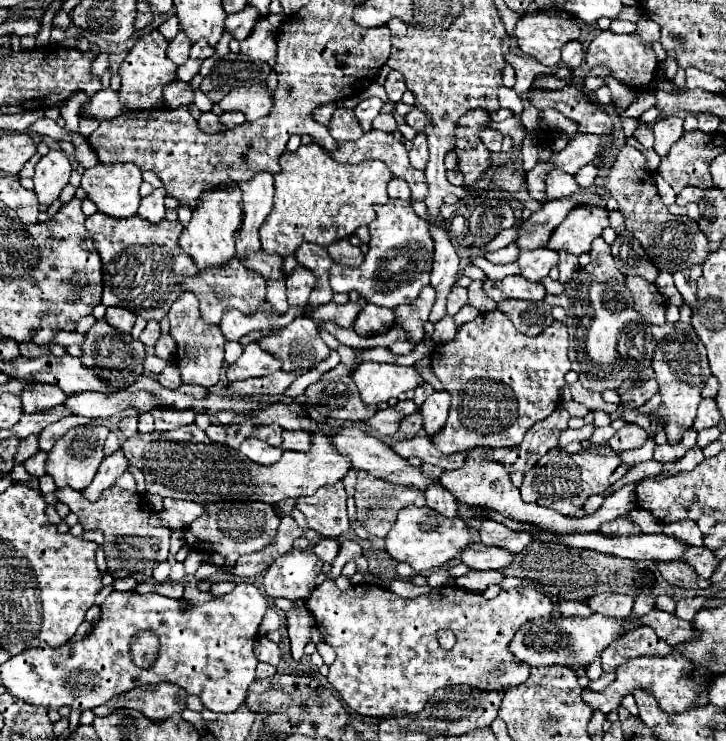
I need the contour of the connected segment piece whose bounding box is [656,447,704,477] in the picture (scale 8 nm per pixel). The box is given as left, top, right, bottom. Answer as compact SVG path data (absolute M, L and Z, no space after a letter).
M692 447L682 459L672 461L672 463L664 463L662 471L656 477L666 477L666 475L674 475L674 473L684 473L684 471L692 471L698 463L704 461L702 449L700 447Z

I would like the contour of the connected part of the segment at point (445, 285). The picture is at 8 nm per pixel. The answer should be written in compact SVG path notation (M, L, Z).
M430 225L430 235L434 239L434 269L430 273L430 285L436 289L436 303L430 311L430 321L438 323L446 315L446 297L458 277L460 257L444 229Z

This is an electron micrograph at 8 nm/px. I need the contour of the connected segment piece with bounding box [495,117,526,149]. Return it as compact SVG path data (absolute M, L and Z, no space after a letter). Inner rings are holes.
M515 117L506 119L504 122L498 123L495 126L501 133L509 135L512 138L514 149L522 148L522 142L526 131Z

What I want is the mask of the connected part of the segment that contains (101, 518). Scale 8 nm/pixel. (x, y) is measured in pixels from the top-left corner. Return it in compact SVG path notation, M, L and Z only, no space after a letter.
M118 485L108 487L98 501L86 501L80 491L56 489L56 497L78 515L80 525L88 529L98 529L104 533L104 553L108 571L114 579L134 577L136 581L146 581L152 577L152 569L168 559L170 529L162 525L160 515L150 509L146 499L138 493L120 489Z

